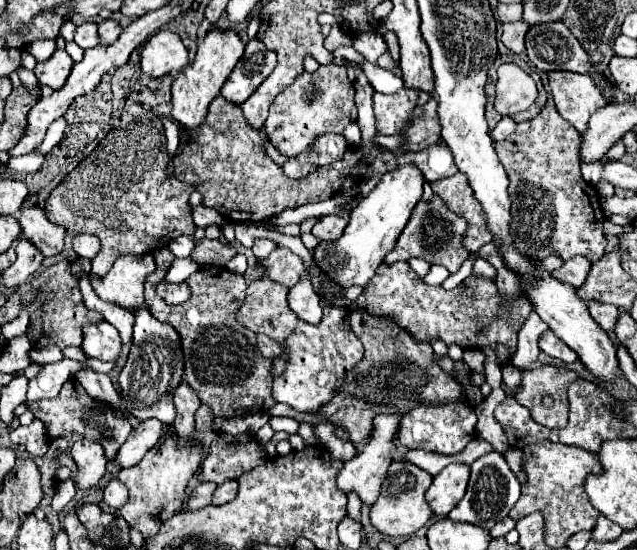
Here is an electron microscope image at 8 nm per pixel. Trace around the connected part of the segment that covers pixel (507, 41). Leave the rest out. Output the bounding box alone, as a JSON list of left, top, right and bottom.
[501,21,529,53]

